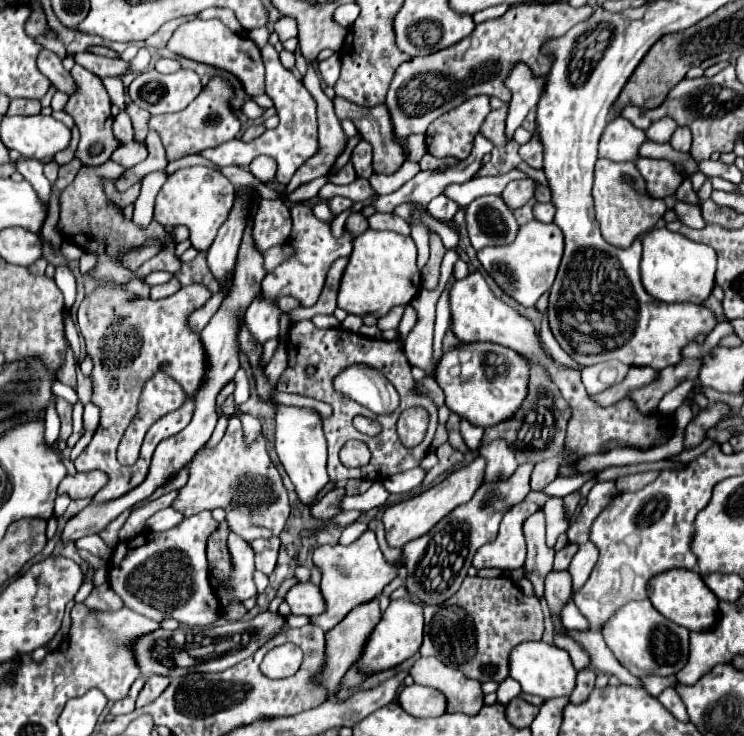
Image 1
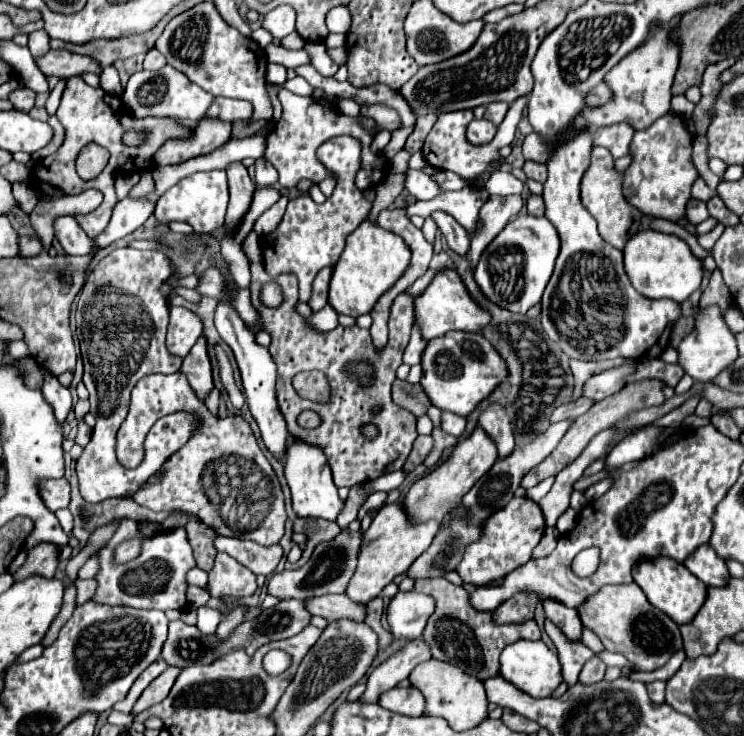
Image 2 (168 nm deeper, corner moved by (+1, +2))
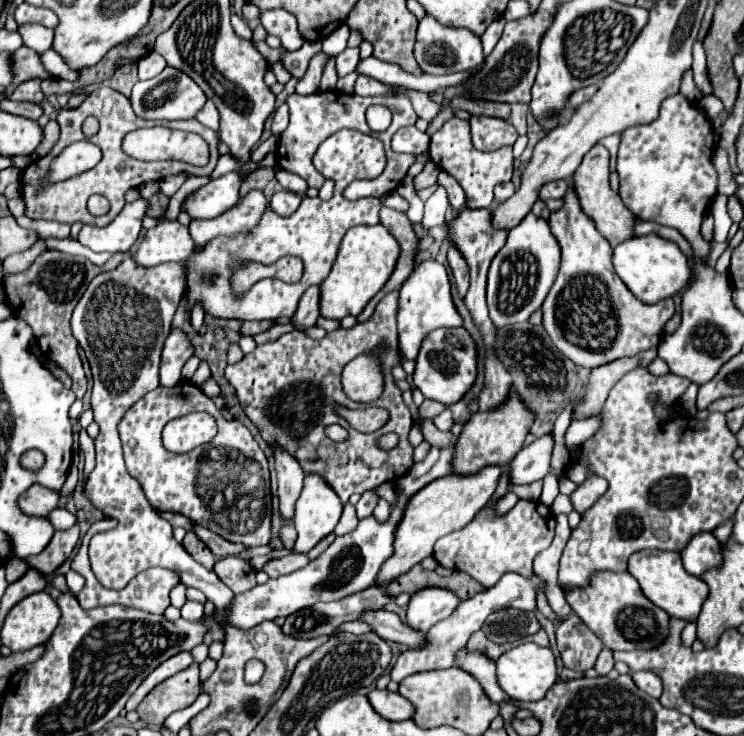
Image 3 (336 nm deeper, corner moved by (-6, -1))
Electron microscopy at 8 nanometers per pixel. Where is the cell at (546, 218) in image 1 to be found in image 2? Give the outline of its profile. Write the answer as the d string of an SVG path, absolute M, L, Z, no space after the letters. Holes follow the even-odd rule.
M531 195L531 197L527 199L527 211L529 211L529 215L535 215L535 217L545 215L543 197L539 197L539 195Z

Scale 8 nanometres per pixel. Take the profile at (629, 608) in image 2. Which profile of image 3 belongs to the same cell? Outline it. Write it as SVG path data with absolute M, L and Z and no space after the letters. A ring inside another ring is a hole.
M602 572L588 588L574 588L566 594L568 604L580 620L610 650L652 650L666 642L670 632L670 616L646 600L636 578L628 572Z

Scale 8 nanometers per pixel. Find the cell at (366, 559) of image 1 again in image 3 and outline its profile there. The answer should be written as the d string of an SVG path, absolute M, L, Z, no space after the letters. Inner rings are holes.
M488 466L478 474L472 476L442 476L434 482L428 484L428 488L418 490L406 504L404 516L396 526L396 536L394 536L394 554L382 564L376 582L378 586L386 586L394 578L406 574L412 566L420 564L424 558L432 556L432 548L438 538L464 528L472 516L484 508L490 502L492 492L496 490L496 480L500 478L502 468L500 466Z

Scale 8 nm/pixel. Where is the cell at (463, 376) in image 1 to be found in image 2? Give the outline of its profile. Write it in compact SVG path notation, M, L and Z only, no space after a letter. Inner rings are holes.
M453 331L445 337L427 341L421 367L421 387L429 401L435 407L457 413L461 417L467 417L481 399L485 399L501 381L505 381L505 377L509 377L505 361L501 361L501 355L493 349L493 345L481 335L465 331Z

